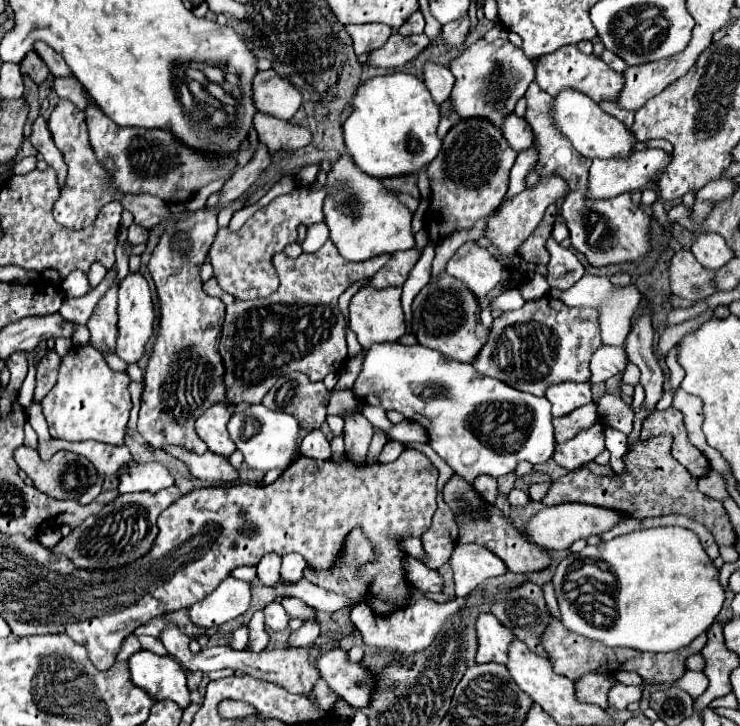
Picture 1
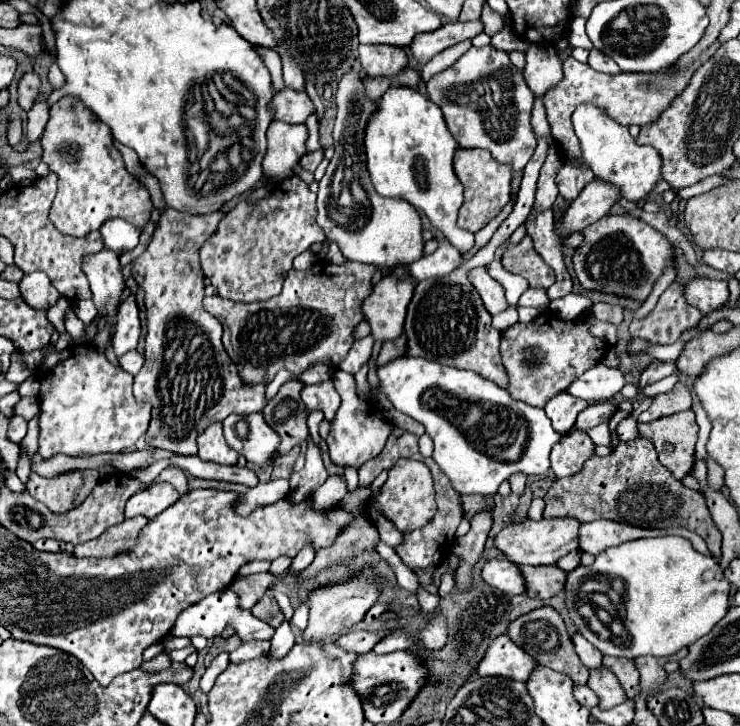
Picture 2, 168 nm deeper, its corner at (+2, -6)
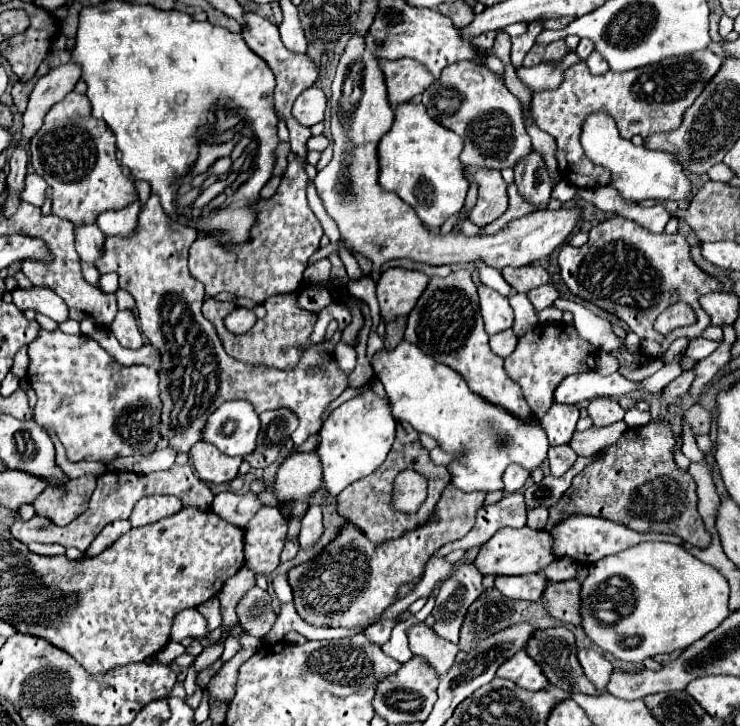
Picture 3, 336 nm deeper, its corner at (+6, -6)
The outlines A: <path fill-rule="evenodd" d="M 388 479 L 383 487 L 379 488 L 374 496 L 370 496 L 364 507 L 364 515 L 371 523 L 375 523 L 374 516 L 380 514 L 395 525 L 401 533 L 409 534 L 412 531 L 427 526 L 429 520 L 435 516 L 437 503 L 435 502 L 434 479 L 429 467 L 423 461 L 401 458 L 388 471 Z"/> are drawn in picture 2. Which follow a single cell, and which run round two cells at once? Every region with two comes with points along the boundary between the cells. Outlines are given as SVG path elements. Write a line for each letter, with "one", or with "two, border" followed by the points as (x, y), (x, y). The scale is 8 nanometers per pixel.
A: one

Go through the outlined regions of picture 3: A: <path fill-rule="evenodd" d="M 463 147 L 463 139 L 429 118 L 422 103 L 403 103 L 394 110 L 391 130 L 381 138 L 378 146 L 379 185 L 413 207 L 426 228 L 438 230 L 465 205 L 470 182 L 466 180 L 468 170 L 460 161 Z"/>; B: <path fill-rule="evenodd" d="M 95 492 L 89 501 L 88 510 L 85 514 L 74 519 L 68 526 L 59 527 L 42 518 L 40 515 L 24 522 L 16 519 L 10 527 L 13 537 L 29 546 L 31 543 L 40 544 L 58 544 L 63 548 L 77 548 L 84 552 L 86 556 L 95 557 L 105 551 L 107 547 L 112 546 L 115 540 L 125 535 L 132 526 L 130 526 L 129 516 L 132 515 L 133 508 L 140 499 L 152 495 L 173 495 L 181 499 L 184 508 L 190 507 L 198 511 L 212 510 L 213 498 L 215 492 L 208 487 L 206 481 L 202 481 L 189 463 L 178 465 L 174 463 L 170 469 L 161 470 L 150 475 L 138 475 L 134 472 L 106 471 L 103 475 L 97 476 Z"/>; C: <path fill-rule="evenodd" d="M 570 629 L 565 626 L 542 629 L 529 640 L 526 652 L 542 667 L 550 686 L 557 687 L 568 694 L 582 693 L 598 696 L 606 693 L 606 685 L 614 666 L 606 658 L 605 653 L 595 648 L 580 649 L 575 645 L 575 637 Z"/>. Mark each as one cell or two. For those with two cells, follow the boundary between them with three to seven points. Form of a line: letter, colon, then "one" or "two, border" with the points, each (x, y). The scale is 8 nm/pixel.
A: one
B: two, border (127, 520), (118, 519), (110, 522), (83, 551)
C: two, border (578, 651), (577, 658), (582, 671), (599, 689), (605, 692)

